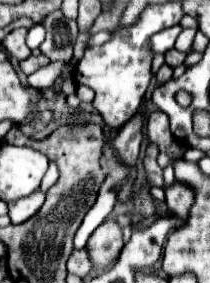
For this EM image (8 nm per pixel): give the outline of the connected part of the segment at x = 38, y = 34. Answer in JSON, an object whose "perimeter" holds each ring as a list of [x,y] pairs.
{"perimeter":[[[36,24],[26,36],[26,44],[28,44],[28,47],[33,50],[39,48],[42,40],[44,40],[44,28],[42,28],[40,24]]]}

